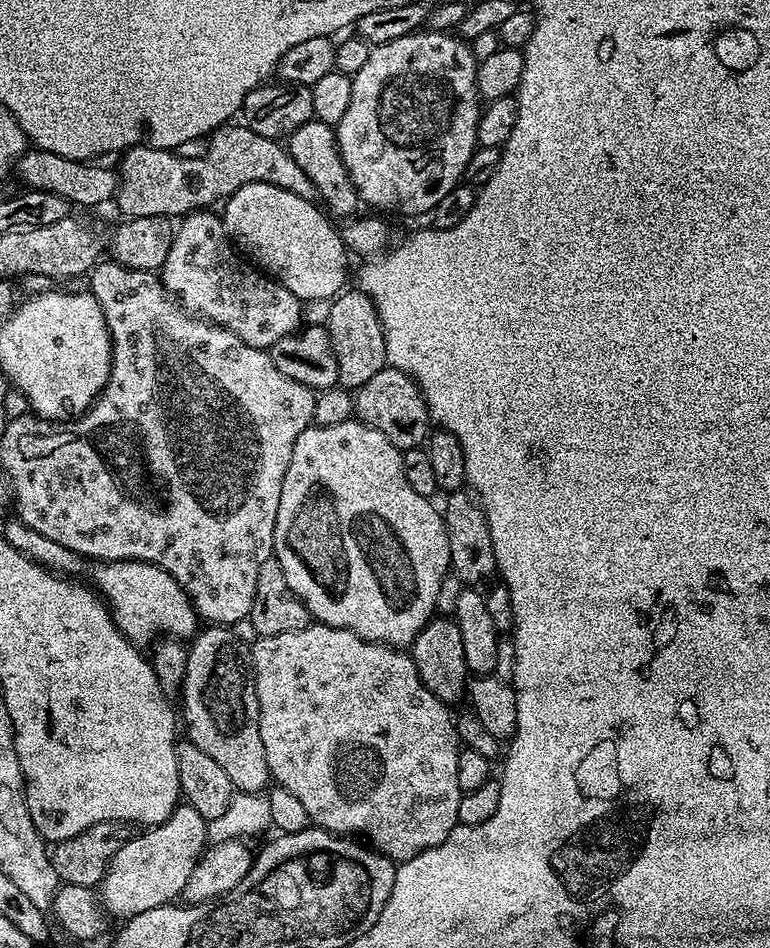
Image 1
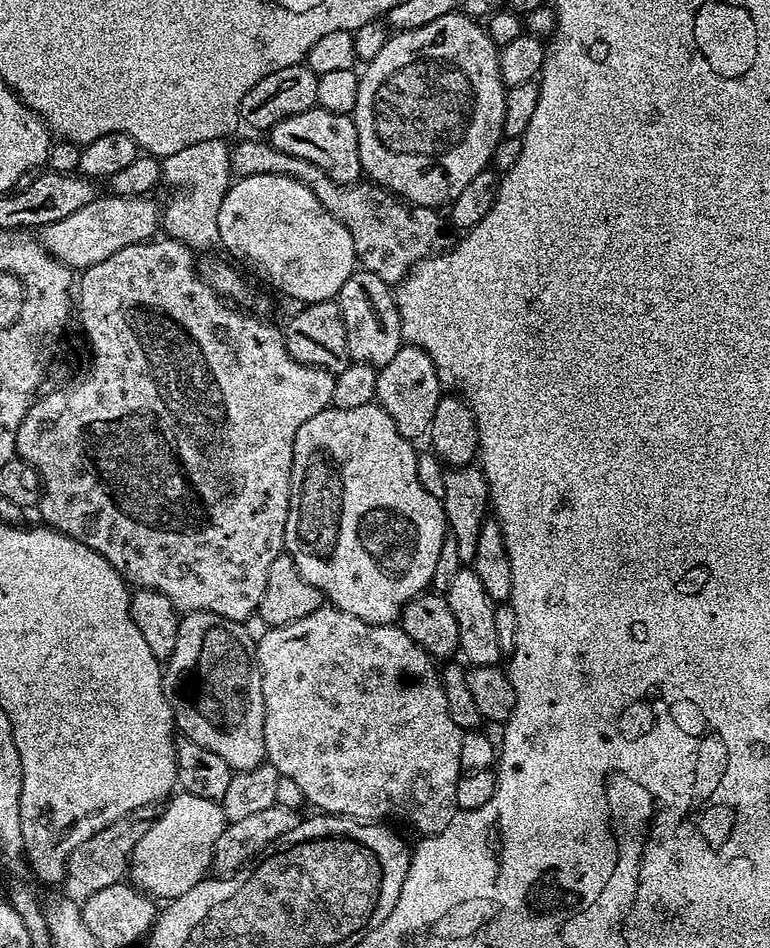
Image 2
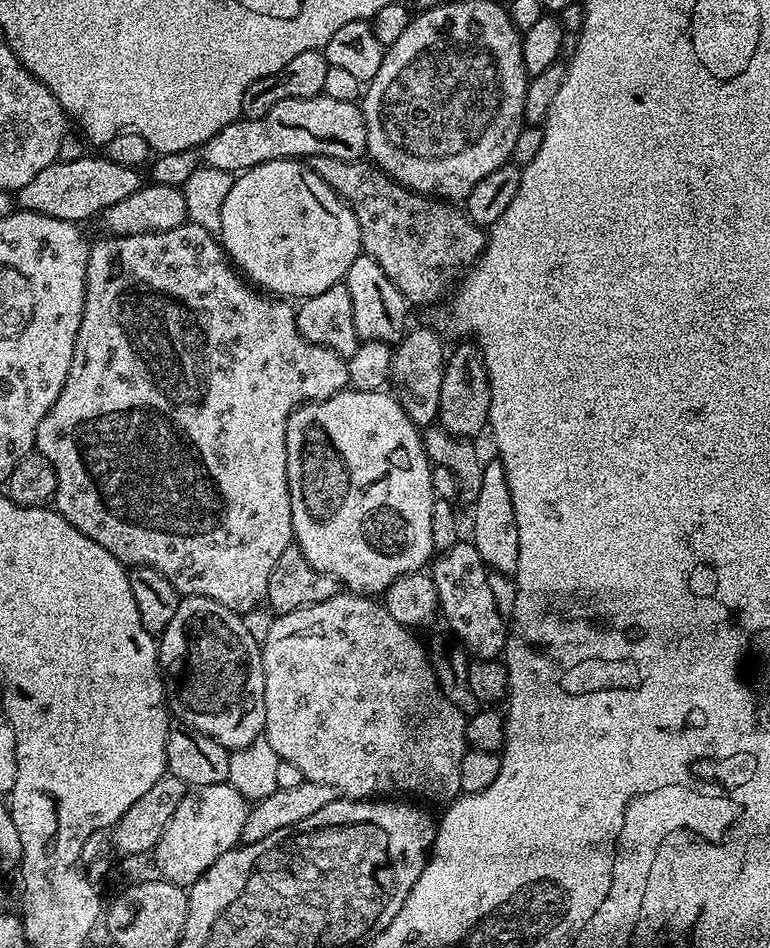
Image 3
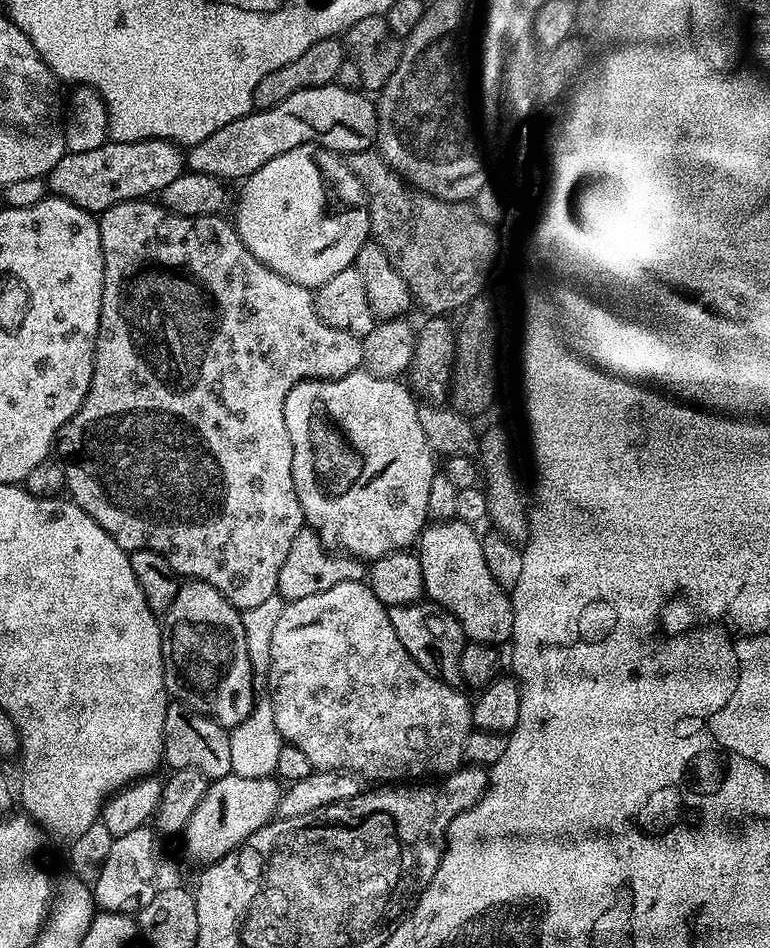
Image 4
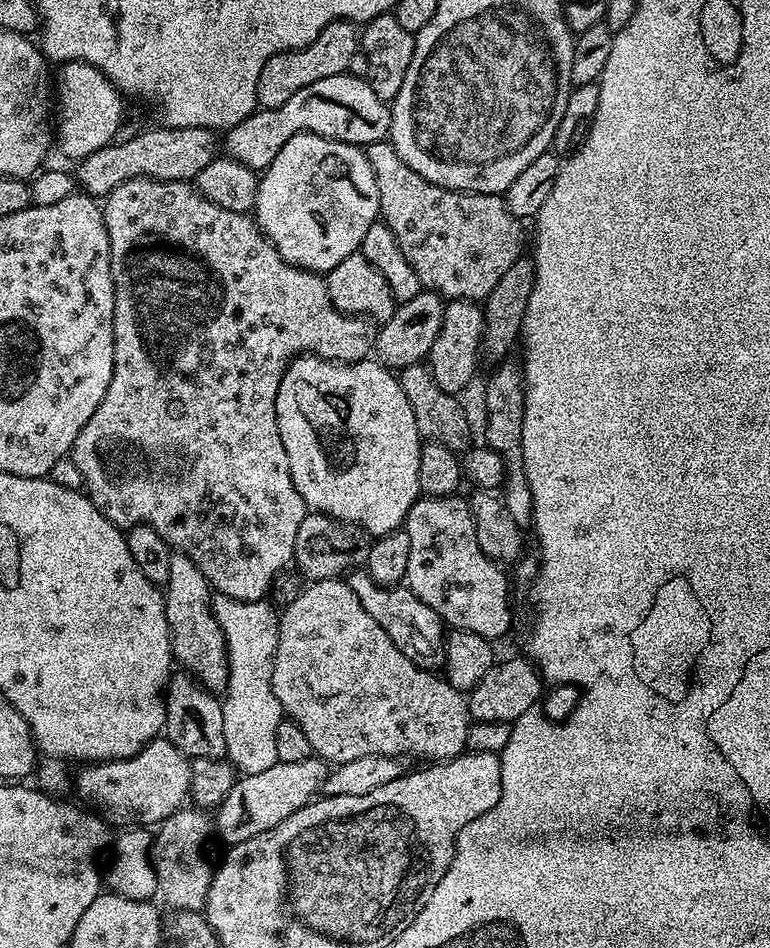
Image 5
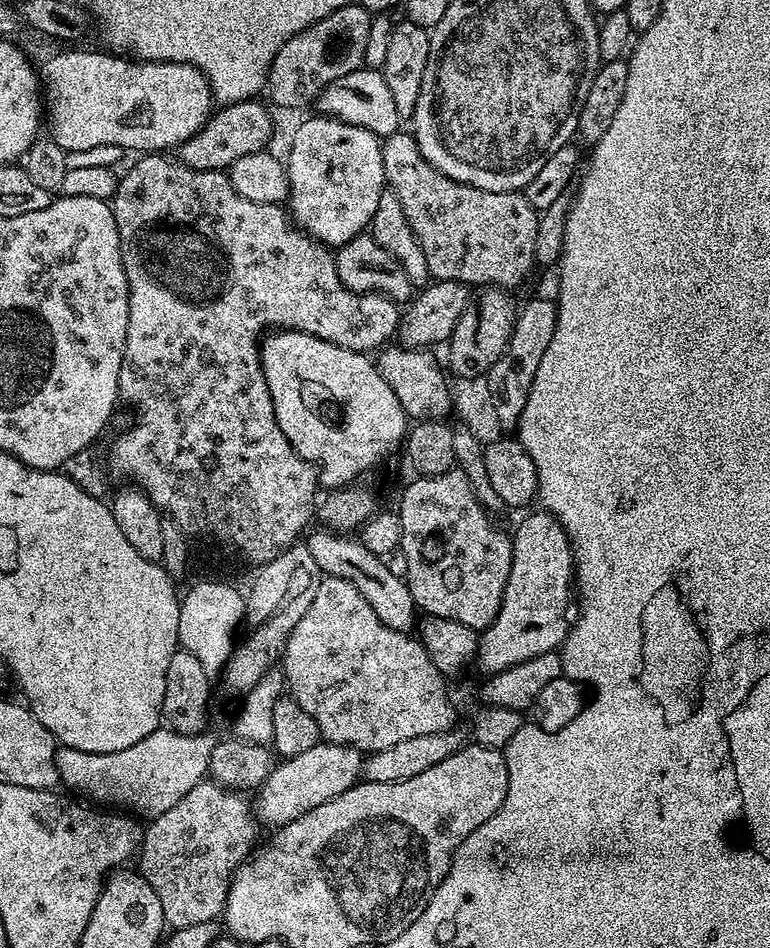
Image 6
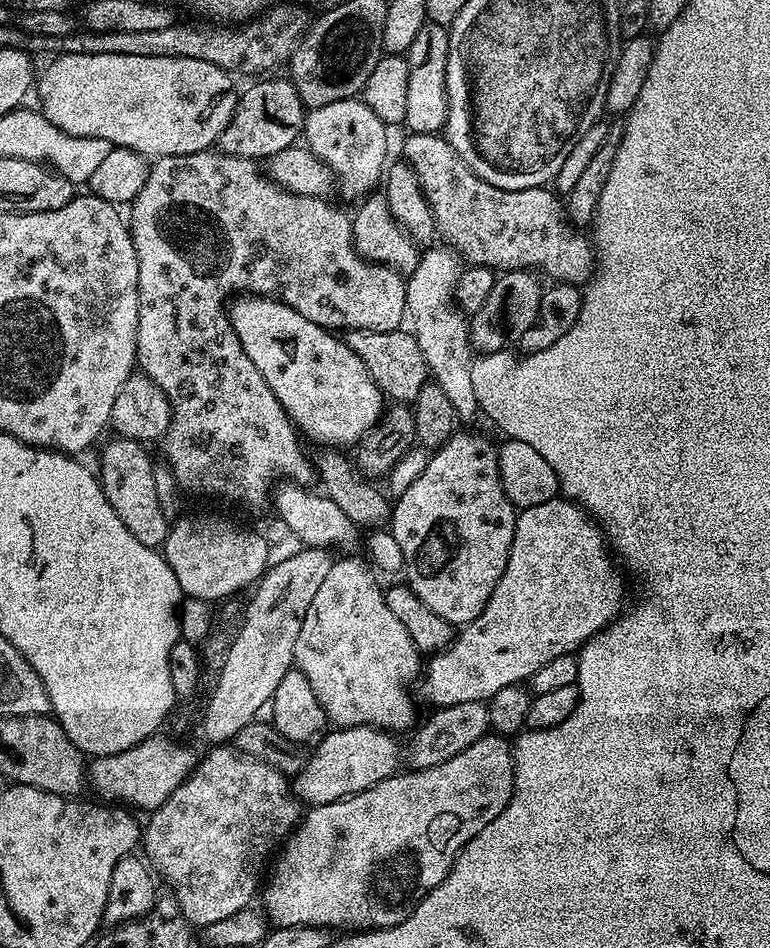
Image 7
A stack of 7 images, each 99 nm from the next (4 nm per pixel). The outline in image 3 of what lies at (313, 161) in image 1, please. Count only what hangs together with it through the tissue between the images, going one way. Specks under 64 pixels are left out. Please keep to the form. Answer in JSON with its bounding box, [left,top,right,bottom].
[202,94,368,174]

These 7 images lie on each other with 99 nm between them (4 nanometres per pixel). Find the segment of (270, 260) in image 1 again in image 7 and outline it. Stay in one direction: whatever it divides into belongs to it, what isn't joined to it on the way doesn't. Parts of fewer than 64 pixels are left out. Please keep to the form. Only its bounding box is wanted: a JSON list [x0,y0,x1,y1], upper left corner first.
[303,99,389,202]

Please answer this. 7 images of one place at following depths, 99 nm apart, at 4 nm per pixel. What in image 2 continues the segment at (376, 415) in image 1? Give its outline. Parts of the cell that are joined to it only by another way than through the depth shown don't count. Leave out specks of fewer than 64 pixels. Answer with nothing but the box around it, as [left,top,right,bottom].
[375,343,442,442]

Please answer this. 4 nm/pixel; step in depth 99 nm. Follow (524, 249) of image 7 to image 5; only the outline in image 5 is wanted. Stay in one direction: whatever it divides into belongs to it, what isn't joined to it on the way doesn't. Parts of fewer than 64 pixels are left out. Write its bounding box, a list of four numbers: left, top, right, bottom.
[366,138,524,301]

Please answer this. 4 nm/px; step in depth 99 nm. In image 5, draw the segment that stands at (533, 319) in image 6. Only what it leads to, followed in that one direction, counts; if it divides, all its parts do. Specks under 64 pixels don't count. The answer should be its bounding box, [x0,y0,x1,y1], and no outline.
[482,358,533,530]

